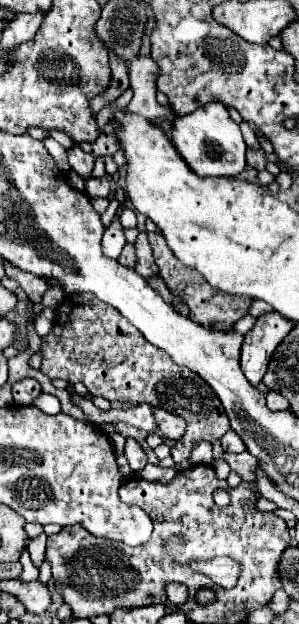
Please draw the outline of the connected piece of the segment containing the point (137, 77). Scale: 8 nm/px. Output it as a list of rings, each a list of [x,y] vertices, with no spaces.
[[[146,55],[134,57],[128,63],[128,77],[130,77],[130,87],[134,89],[134,97],[128,105],[128,111],[138,113],[152,123],[172,123],[174,113],[156,101],[158,67],[152,61],[152,57]]]

